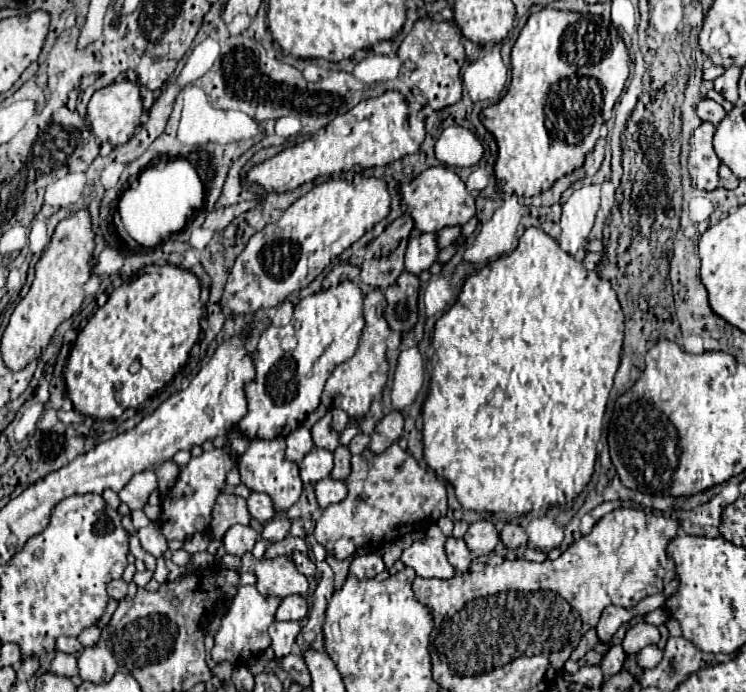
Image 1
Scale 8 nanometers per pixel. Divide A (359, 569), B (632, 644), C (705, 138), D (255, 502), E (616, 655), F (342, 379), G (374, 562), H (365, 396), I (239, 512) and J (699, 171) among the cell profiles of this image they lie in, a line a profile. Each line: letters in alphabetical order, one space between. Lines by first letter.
A G
B
C J
D
E
F H
I

